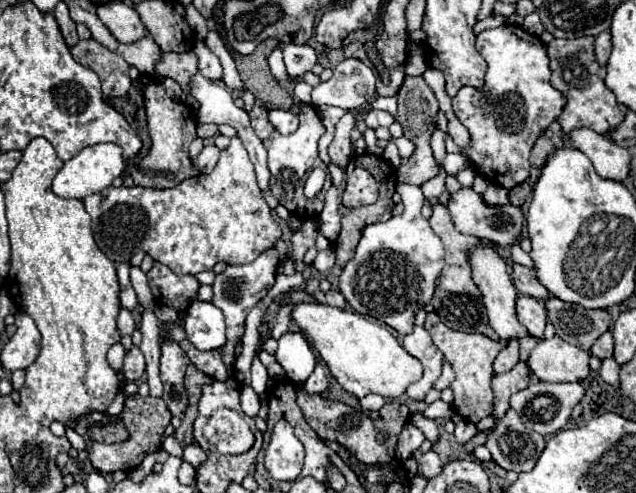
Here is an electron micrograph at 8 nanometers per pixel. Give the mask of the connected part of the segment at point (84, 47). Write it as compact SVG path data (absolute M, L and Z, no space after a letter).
M95 39L79 41L75 47L71 47L71 55L77 63L93 69L99 75L105 97L121 97L129 91L129 65L105 45L97 43Z

